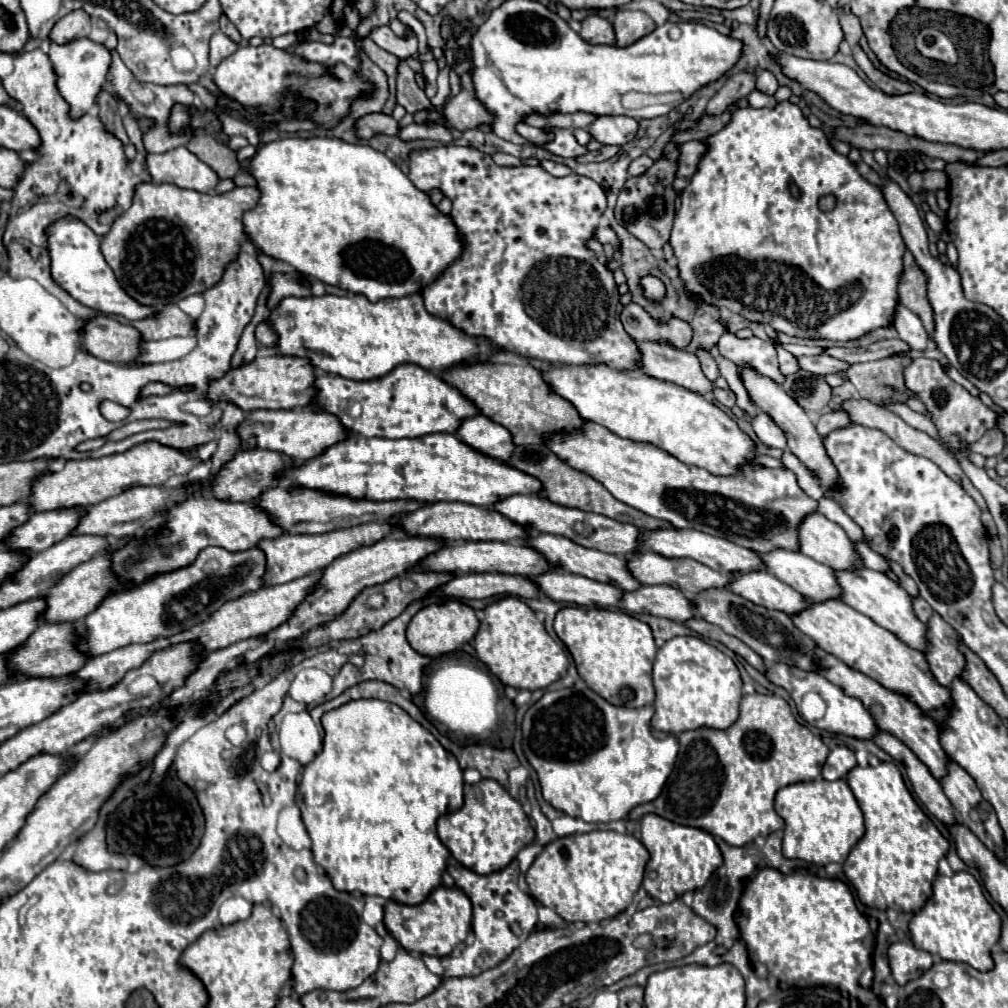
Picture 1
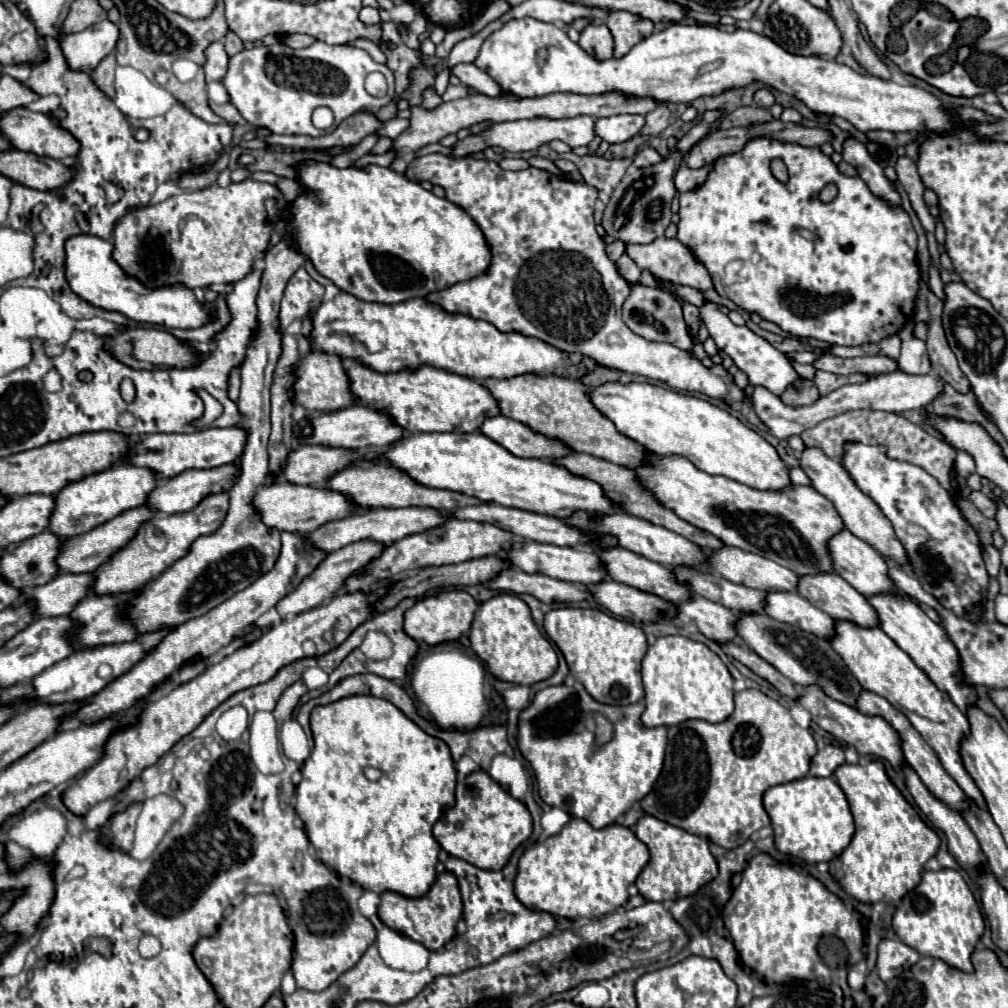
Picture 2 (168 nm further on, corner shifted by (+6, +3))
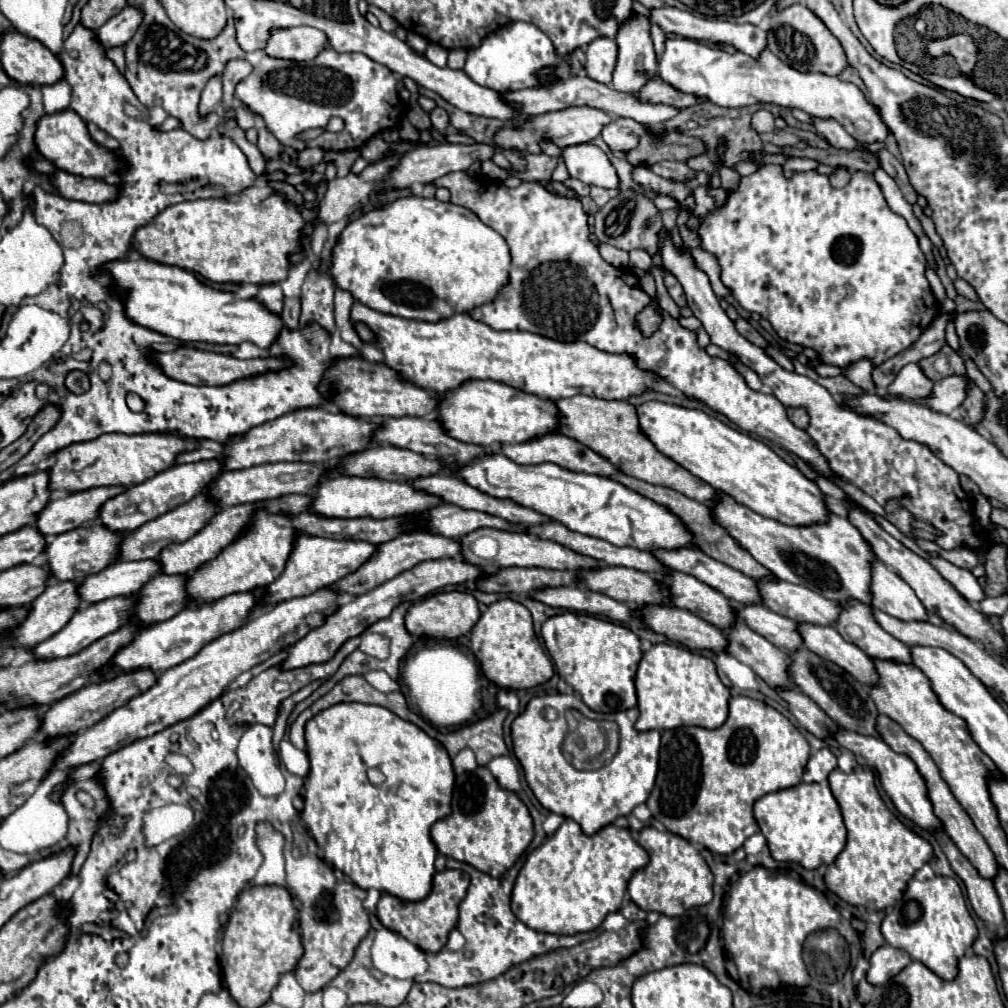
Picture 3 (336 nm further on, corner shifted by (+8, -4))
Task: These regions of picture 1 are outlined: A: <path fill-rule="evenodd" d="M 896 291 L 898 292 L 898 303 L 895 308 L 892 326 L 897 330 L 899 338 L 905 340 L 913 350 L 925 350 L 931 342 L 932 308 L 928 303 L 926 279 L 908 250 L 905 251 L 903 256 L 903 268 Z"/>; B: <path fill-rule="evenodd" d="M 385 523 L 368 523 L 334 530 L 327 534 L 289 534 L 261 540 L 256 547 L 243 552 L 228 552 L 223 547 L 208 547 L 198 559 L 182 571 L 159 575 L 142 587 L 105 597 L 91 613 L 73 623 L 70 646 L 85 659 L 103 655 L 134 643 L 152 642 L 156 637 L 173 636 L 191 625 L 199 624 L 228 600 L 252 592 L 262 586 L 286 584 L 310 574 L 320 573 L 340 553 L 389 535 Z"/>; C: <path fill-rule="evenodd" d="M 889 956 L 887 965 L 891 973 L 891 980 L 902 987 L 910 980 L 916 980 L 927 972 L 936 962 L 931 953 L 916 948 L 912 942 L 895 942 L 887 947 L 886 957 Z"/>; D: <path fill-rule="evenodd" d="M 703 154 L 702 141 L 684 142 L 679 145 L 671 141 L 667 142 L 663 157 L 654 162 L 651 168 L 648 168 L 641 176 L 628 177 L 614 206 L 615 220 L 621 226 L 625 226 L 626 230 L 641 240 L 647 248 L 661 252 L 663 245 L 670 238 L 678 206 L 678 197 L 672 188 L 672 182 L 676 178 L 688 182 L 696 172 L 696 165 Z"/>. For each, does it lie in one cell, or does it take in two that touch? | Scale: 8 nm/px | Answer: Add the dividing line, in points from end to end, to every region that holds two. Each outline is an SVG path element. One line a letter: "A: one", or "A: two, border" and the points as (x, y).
A: two, border (898, 303), (906, 305), (918, 315), (922, 326), (929, 335)
B: two, border (255, 547), (263, 554), (265, 563), (260, 578), (262, 585)
C: one
D: two, border (676, 145), (677, 155), (674, 160), (674, 175), (676, 177)

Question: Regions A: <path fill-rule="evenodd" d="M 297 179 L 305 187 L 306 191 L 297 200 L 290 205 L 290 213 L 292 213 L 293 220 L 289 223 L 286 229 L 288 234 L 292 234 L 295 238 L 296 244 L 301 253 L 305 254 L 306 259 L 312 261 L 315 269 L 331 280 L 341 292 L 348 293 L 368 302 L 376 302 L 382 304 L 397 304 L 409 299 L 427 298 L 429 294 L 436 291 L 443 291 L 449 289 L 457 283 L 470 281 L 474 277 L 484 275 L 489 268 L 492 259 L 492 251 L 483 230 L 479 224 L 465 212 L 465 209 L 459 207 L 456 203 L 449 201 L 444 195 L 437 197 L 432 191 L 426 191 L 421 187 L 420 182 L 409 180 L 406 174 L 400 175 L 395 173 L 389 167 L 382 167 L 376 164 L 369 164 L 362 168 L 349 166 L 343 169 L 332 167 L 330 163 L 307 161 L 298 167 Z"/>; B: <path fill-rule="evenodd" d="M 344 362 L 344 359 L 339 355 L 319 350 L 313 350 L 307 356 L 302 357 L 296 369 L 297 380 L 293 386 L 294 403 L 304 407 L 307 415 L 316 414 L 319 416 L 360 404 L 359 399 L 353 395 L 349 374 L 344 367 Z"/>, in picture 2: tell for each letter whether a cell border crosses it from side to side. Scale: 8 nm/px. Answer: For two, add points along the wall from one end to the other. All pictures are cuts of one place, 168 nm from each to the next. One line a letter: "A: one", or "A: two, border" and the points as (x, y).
A: one
B: one

